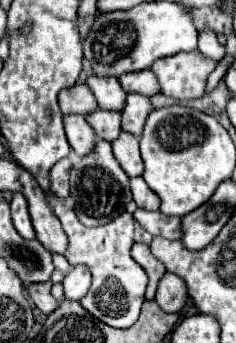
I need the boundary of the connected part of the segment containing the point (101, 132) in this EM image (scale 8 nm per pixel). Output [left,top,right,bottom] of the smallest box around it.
[86,109,122,141]

